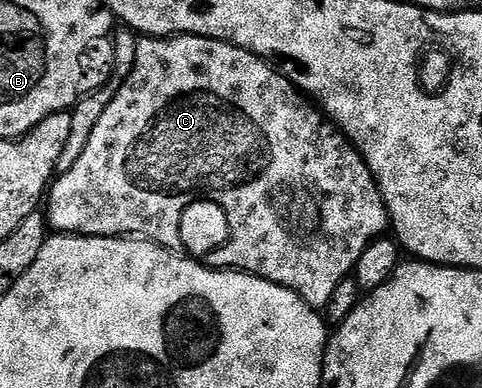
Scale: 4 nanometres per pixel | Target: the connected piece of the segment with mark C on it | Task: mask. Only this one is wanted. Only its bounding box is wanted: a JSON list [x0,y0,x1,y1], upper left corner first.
[45,35,389,309]

